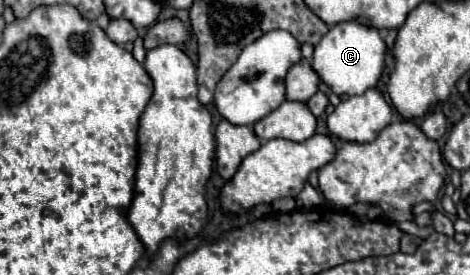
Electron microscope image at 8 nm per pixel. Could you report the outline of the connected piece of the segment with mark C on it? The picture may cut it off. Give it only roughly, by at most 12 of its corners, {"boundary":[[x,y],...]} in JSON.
{"boundary":[[334,24],[312,68],[338,96],[374,88],[386,64],[380,32]]}

